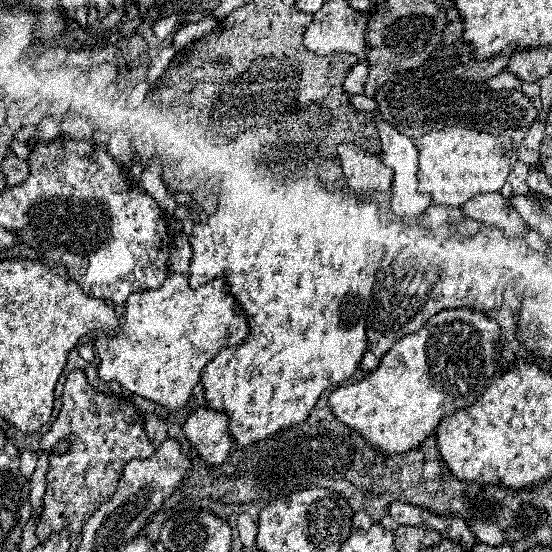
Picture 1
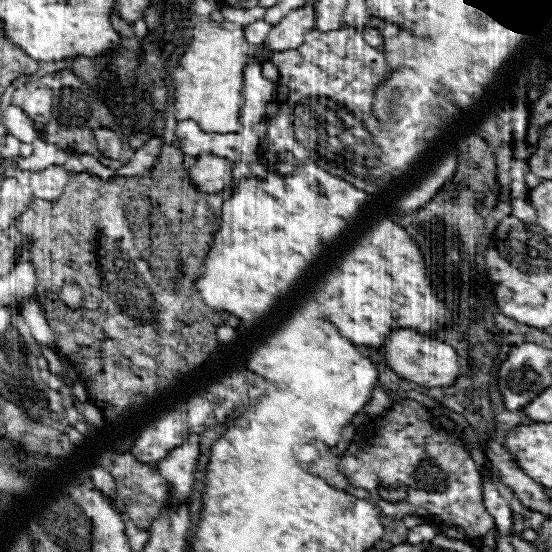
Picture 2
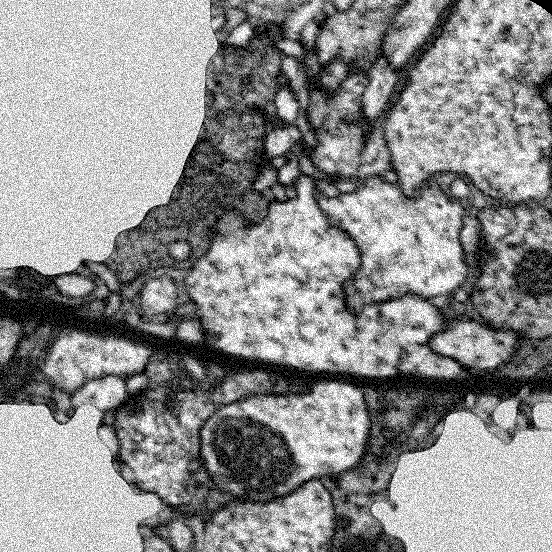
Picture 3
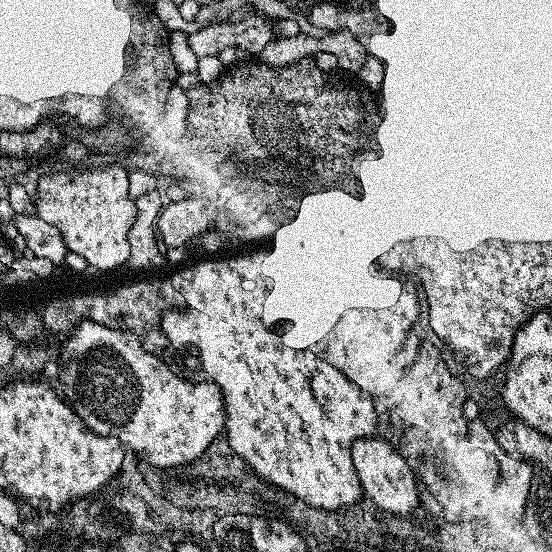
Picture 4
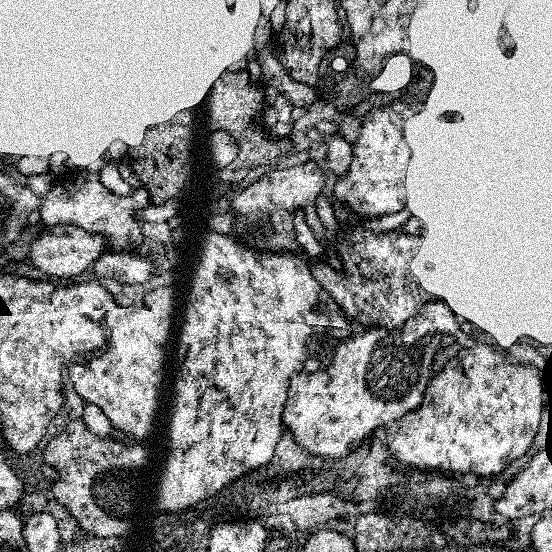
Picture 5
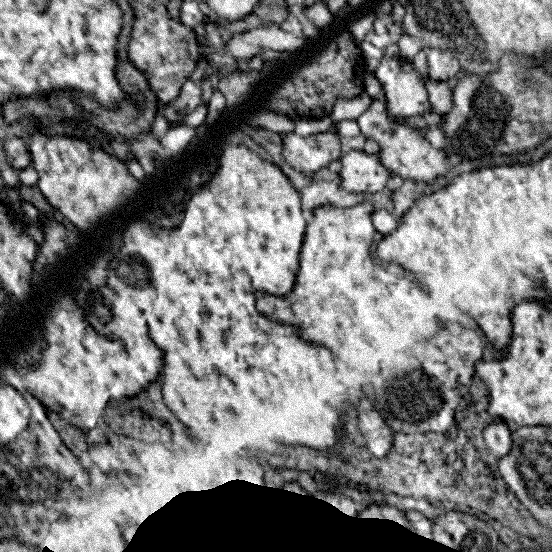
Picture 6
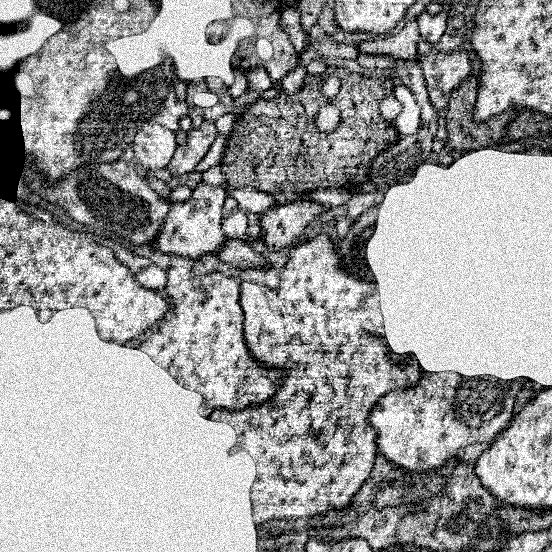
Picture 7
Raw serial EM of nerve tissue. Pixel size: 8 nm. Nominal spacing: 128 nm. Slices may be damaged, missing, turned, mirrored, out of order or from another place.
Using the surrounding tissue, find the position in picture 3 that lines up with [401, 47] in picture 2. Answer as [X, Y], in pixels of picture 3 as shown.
[188, 523]

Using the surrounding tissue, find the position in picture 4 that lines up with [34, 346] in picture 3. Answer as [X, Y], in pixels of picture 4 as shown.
[39, 160]

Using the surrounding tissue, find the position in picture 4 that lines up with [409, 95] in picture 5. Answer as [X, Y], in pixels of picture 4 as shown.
[74, 163]

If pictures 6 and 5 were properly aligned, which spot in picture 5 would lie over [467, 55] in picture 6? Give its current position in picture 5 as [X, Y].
[16, 164]

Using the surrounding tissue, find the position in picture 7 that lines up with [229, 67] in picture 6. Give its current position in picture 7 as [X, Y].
[383, 68]

